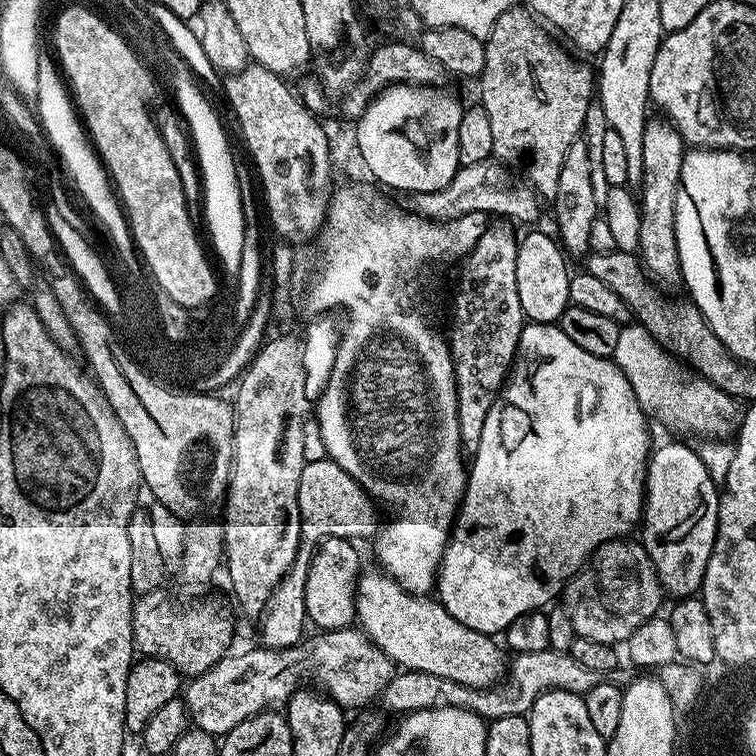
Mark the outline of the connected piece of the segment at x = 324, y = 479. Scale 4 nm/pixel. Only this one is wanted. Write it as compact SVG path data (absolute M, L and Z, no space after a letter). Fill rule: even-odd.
M327 456L305 463L298 482L298 506L300 537L305 543L316 544L331 535L358 542L360 538L373 539L379 533L377 503L352 475Z

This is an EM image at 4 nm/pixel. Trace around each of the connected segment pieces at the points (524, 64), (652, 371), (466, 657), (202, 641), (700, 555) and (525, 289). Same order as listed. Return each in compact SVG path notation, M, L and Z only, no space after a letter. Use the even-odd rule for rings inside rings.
M524 6L506 10L506 14L497 18L484 40L484 49L486 66L478 77L478 104L486 110L486 118L490 118L490 131L494 137L492 156L505 166L517 164L524 171L523 179L541 197L555 197L566 150L570 150L575 140L581 139L586 110L594 103L593 69L591 72L586 65L579 64L575 60L577 57Z
M629 322L621 327L611 359L630 382L638 406L653 421L658 420L676 432L689 432L704 440L727 441L739 433L740 423L744 421L741 401L697 375L683 376L675 364L677 361L644 329L643 324Z
M364 570L359 576L356 584L355 623L372 640L374 646L384 651L396 666L409 672L438 674L438 678L450 678L471 688L491 688L505 675L506 656L504 660L503 654L500 653L501 645L496 645L492 641L495 639L489 633L462 626L440 605L439 599L428 594L408 592L387 572L375 571Z
M144 594L133 603L132 606L132 634L134 644L137 649L140 648L145 657L155 658L157 660L168 660L175 667L181 677L191 678L201 676L204 671L210 670L217 664L229 651L230 640L234 634L234 624L229 610L220 600L214 600L210 597L196 598L191 601L192 604L183 612L176 608L176 604L168 596L160 596L155 600L155 595Z
M664 444L657 452L655 449L649 455L646 473L646 503L642 517L642 529L644 528L642 543L658 574L660 587L669 597L692 598L701 591L706 574L706 562L710 562L710 554L716 537L719 505L718 485L711 480L695 447L687 448L684 444Z
M528 230L525 236L521 235L519 237L516 249L518 250L518 262L516 263L516 277L518 278L518 302L522 302L522 310L524 311L525 317L531 323L534 324L551 324L555 325L557 321L559 321L560 316L566 311L570 306L570 282L572 281L572 276L570 275L570 271L568 272L568 268L564 265L564 260L566 261L566 253L558 243L557 237L555 235L549 234L547 236L544 232L532 232L536 230Z

